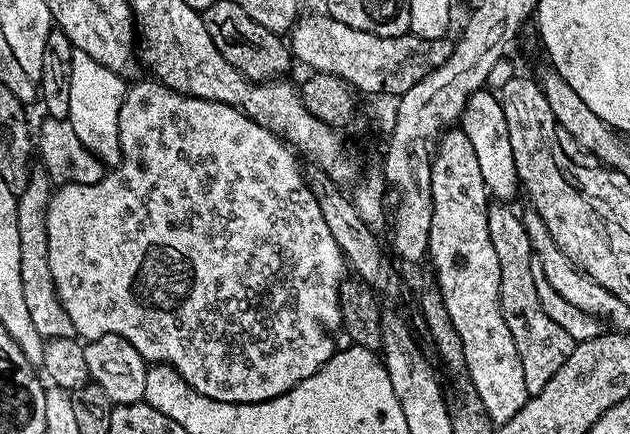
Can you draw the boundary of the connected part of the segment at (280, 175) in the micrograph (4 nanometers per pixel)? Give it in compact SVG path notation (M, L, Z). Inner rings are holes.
M155 79L140 80L136 85L129 87L124 94L122 110L118 114L118 134L120 135L121 161L111 170L105 171L103 178L93 184L62 184L53 191L52 201L48 203L48 213L46 214L46 238L48 239L48 265L50 274L54 278L54 286L66 314L70 314L70 322L74 322L76 336L81 341L97 340L102 338L102 334L118 334L142 354L142 358L152 364L169 364L180 377L198 394L206 394L206 398L214 398L218 402L230 402L231 404L257 404L263 400L269 400L275 396L280 396L288 392L298 382L310 378L322 367L333 352L337 351L335 332L341 331L340 323L340 281L346 276L346 261L340 253L338 242L334 242L334 234L330 234L330 226L326 226L326 218L322 218L322 210L310 190L310 186L304 181L302 164L297 153L280 137L275 136L271 130L264 128L258 122L254 122L244 112L239 112L236 108L231 108L228 104L214 102L213 100L203 100L197 96L186 96L182 92L170 90L166 85L157 82Z

